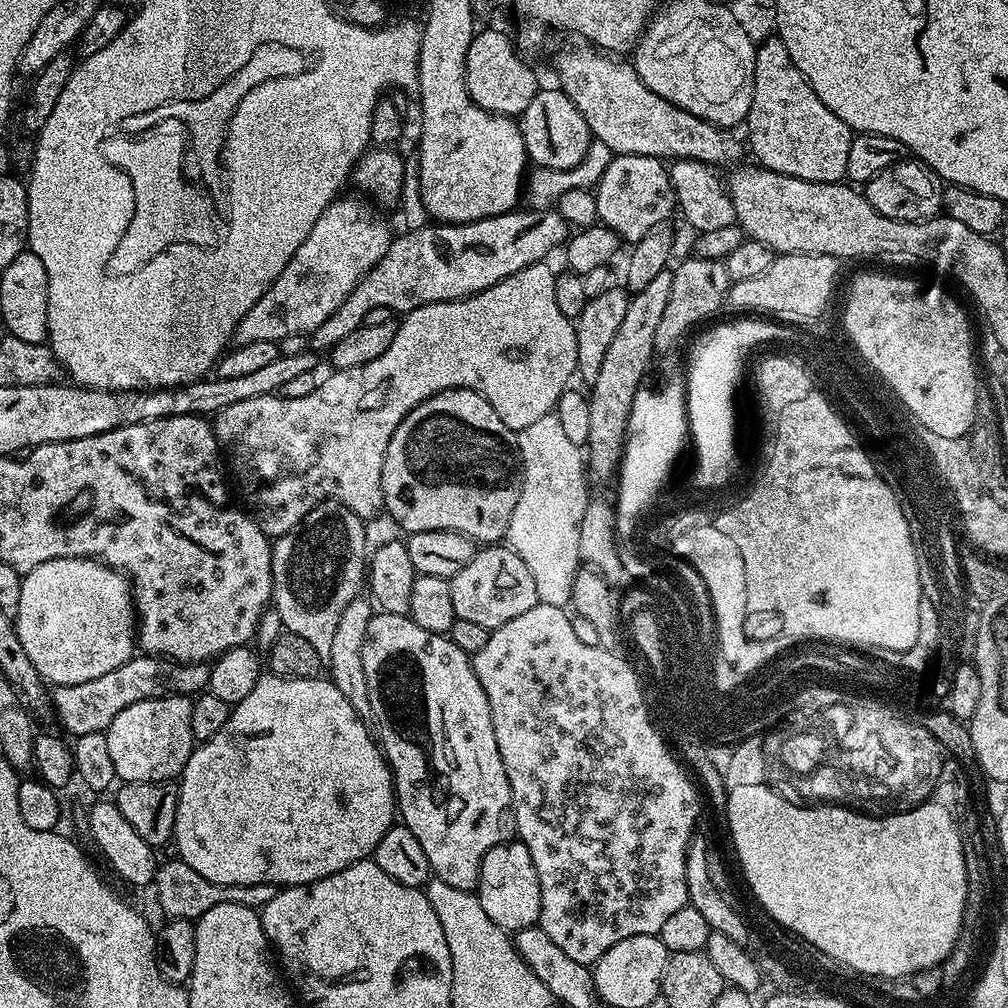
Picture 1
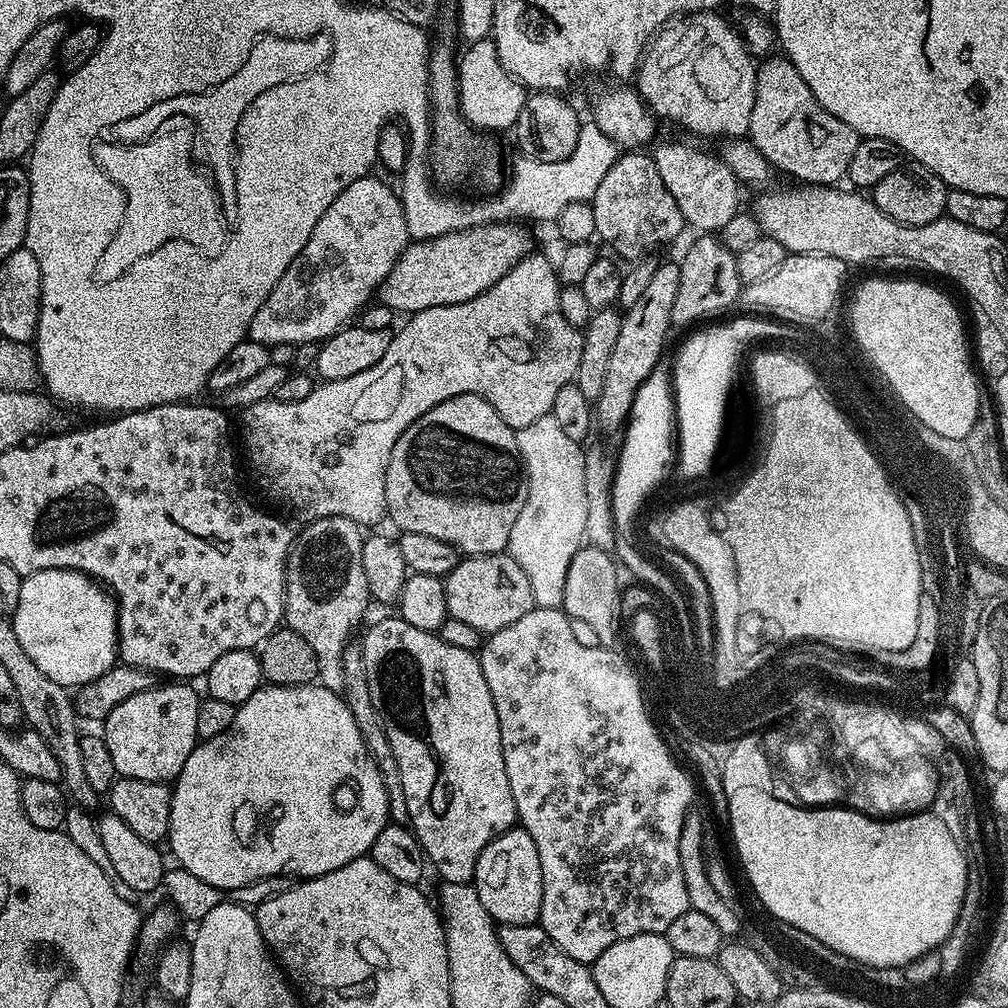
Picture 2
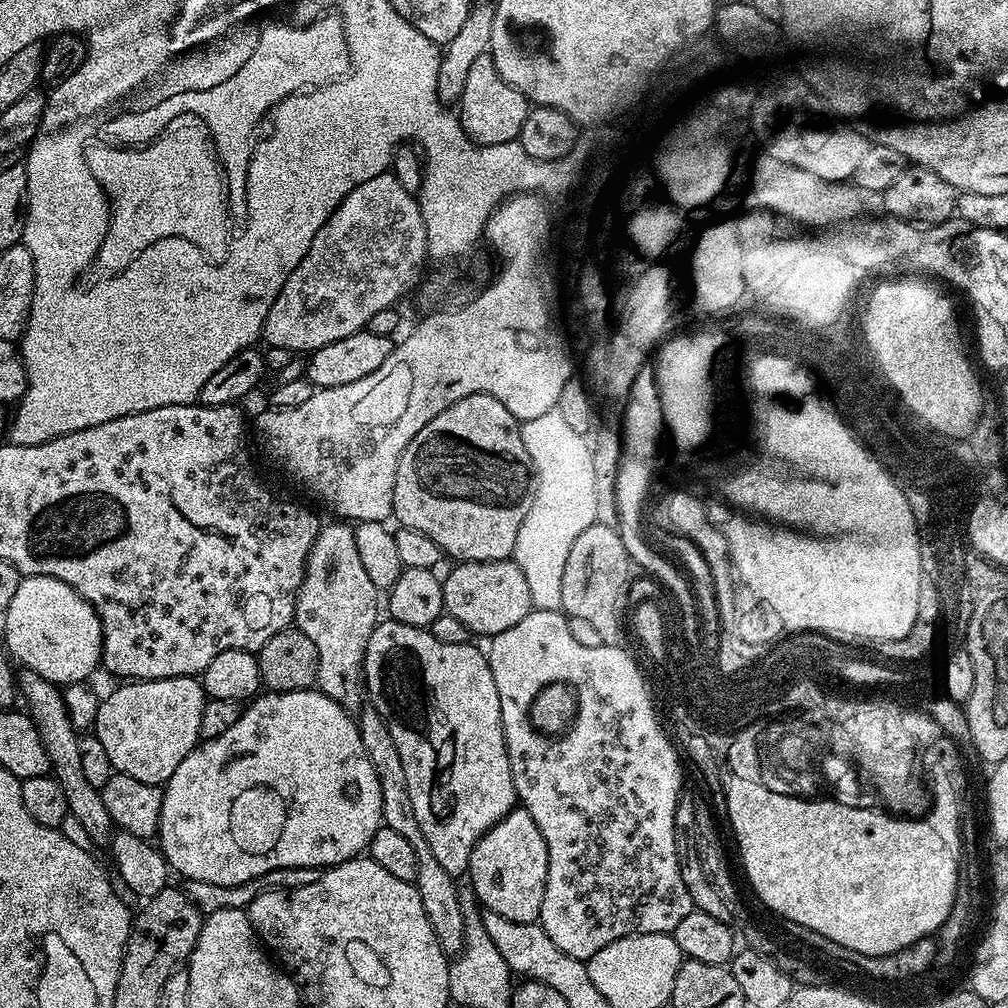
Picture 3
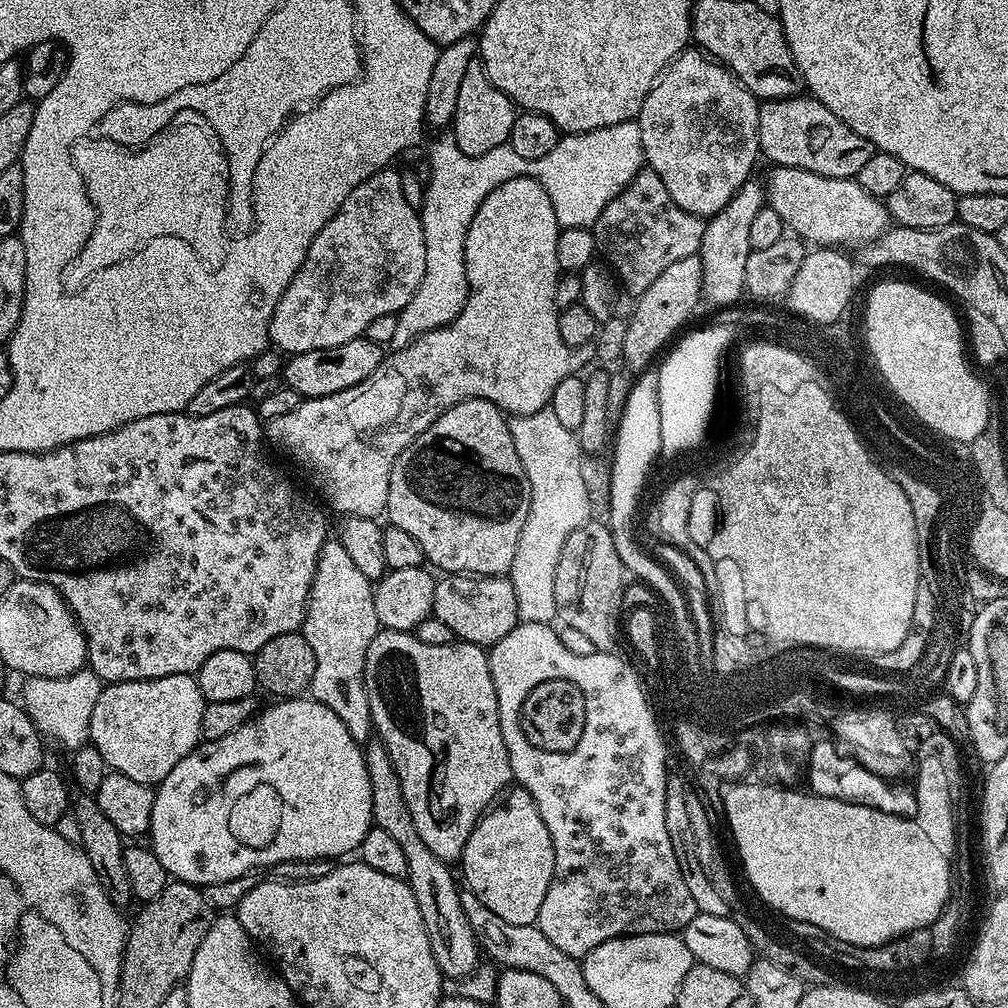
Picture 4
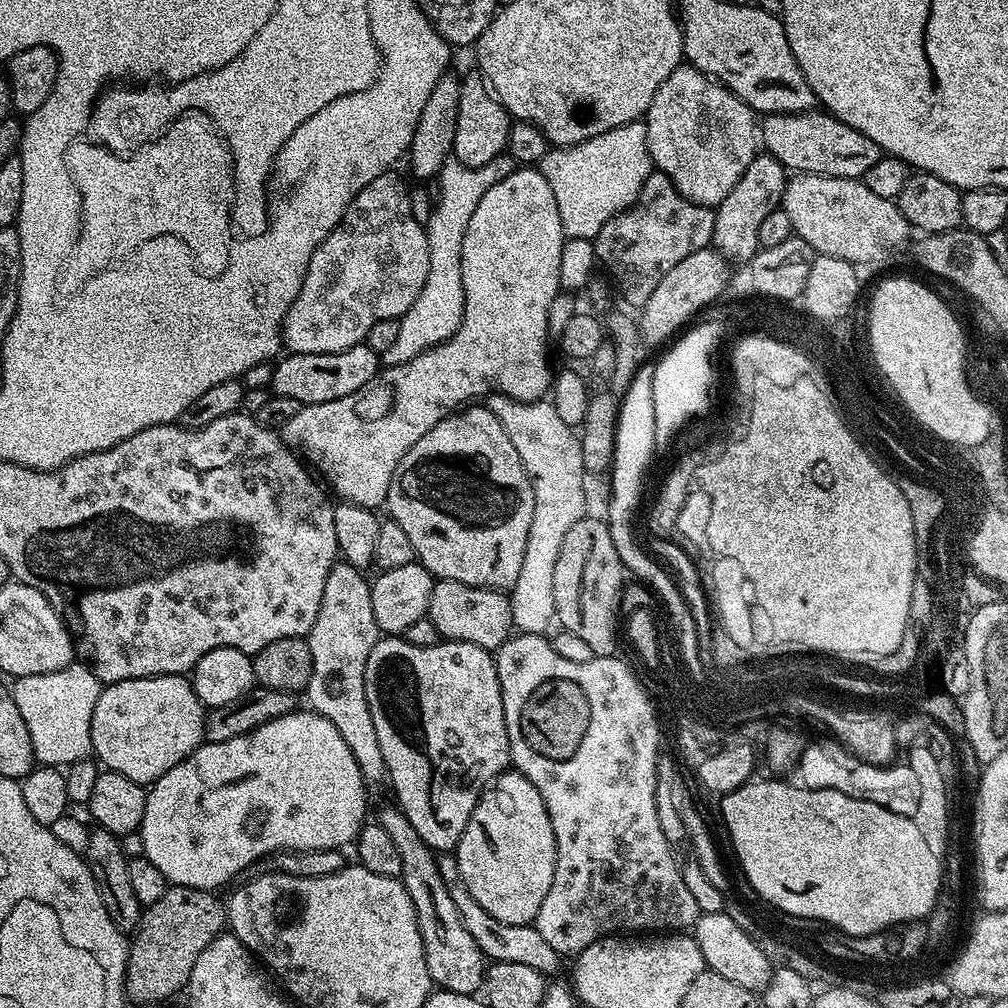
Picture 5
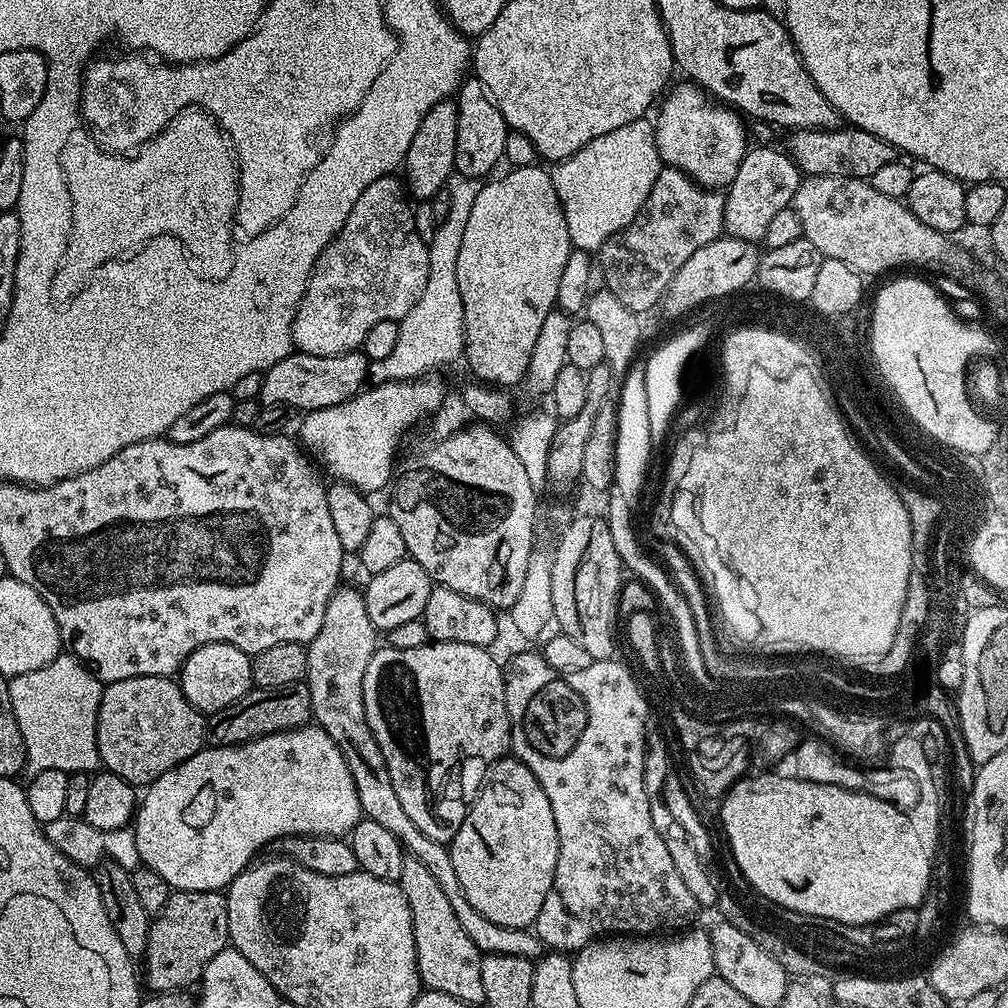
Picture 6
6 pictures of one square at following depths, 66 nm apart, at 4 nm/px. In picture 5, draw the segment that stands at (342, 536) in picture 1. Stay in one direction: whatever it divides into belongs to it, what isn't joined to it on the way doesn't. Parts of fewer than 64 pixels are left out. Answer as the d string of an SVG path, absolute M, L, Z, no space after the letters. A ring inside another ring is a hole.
M337 562L326 578L326 586L322 590L322 606L318 606L318 618L314 618L314 626L306 637L312 655L312 673L306 689L306 697L308 696L307 707L311 711L322 714L322 718L334 722L338 734L342 734L342 739L346 741L346 746L350 746L350 754L354 754L354 762L358 762L358 770L362 770L365 785L372 786L380 783L383 785L386 773L382 746L378 746L374 718L370 718L370 710L366 702L364 675L366 658L370 658L370 650L374 650L376 641L381 639L382 633L374 618L372 586L367 579L364 581L364 576L365 573L352 564Z

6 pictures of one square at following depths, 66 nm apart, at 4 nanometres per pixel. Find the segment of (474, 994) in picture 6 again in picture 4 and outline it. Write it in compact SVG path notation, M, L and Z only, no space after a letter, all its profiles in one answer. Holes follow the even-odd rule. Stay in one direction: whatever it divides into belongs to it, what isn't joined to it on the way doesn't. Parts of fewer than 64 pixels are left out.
M372 738L363 745L363 749L366 774L370 774L373 825L386 830L386 834L391 834L406 854L406 879L414 890L414 898L418 898L418 910L422 910L422 922L426 922L430 950L434 950L434 962L438 962L440 975L453 982L465 980L476 971L482 953L474 930L466 918L466 910L462 910L461 889L456 888L456 880L448 869L451 867L445 860L438 858L438 854L433 854L418 835L414 818L410 818L410 806L406 806L406 798L402 794L402 782L398 782L394 762L388 756L386 746L379 738Z

